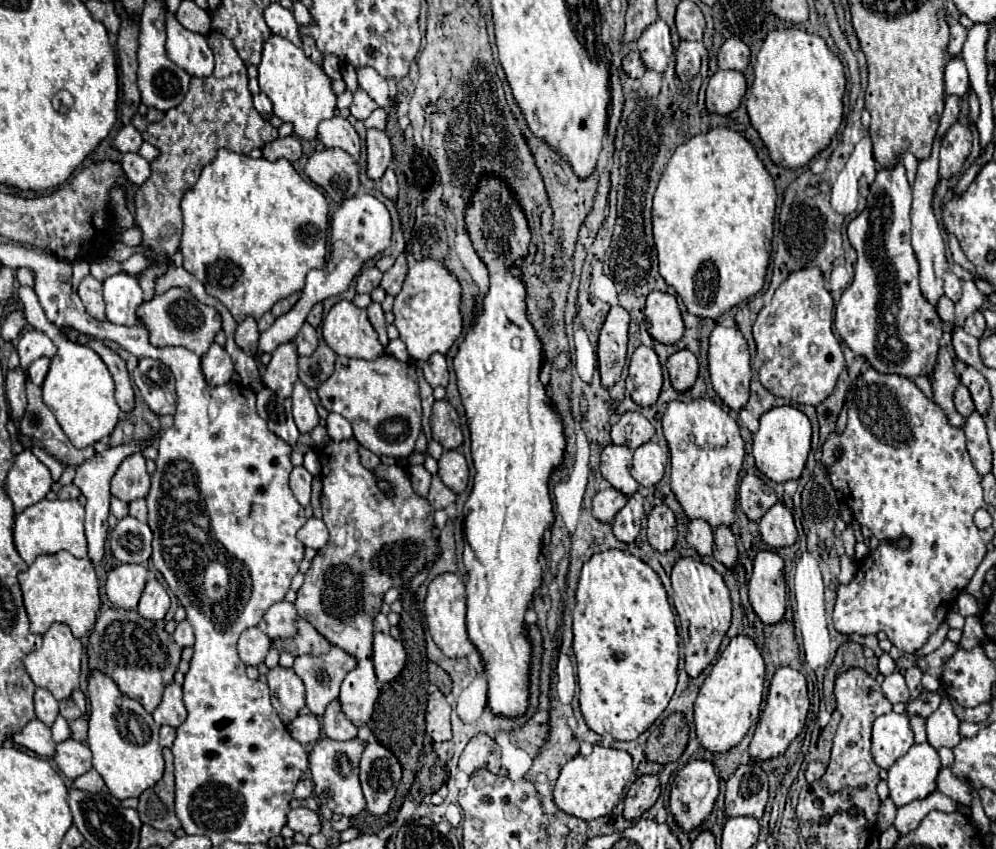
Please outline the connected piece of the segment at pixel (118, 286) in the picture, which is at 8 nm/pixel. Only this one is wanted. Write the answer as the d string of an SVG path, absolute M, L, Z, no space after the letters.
M114 274L104 280L104 302L106 318L112 324L136 326L136 308L144 302L142 288L134 276Z

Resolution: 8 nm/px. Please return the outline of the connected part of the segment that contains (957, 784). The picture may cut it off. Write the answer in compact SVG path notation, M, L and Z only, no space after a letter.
M942 768L940 770L940 780L936 780L936 786L940 792L944 792L946 796L954 798L956 802L960 802L962 806L970 806L972 804L972 794L970 788L966 788L964 782L956 780L950 772L950 768Z

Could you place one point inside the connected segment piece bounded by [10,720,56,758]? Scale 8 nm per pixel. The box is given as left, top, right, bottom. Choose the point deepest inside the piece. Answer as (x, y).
(36, 736)

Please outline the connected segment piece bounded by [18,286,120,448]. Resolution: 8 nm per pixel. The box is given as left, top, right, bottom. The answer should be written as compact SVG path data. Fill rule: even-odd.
M20 286L18 296L24 304L26 310L26 320L36 328L42 330L48 338L52 338L52 342L56 344L58 352L52 358L50 370L44 378L42 384L42 400L44 404L54 412L58 424L62 426L64 434L70 438L70 442L76 448L86 448L90 444L100 442L102 438L110 436L114 426L118 424L118 416L120 416L120 408L114 400L114 380L106 368L106 364L102 362L102 358L88 346L76 344L72 340L68 340L58 326L54 326L52 322L48 322L48 318L44 316L44 310L38 302L36 292L30 286Z

